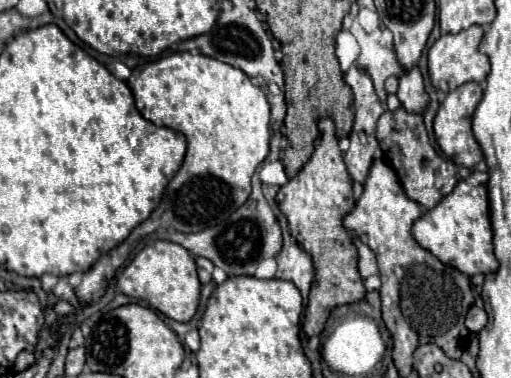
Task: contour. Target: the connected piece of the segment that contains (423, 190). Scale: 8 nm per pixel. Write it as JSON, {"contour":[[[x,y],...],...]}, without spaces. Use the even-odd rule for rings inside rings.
{"contour":[[[398,108],[396,112],[384,112],[382,118],[378,120],[378,142],[386,160],[396,170],[398,178],[402,176],[400,180],[408,198],[416,200],[428,210],[434,208],[446,194],[450,194],[460,180],[458,172],[452,174],[448,170],[450,168],[448,162],[442,156],[438,156],[436,150],[432,148],[422,116],[408,114],[404,108]]]}

